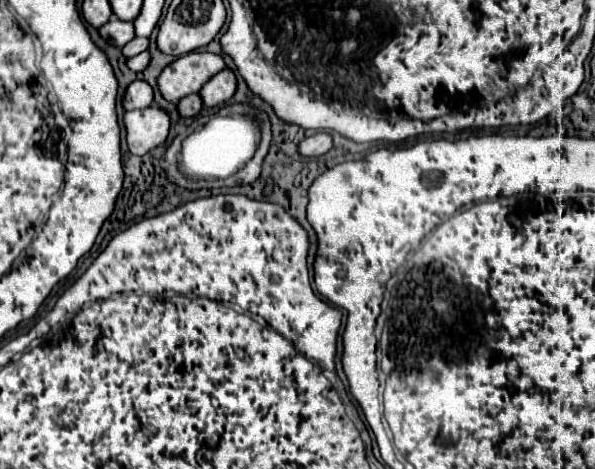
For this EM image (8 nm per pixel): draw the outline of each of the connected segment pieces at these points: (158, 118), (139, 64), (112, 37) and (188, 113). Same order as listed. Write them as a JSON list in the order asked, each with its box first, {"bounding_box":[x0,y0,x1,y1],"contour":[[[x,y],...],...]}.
[{"bounding_box":[124,107,170,155],"contour":[[[148,107],[142,111],[128,111],[124,115],[128,131],[128,149],[134,155],[146,155],[168,139],[170,115],[162,107]]]},{"bounding_box":[128,51,150,71],"contour":[[[144,51],[144,53],[128,59],[128,67],[132,71],[144,71],[148,65],[150,65],[150,51]]]},{"bounding_box":[100,17,134,47],"contour":[[[112,17],[106,25],[100,27],[100,35],[116,47],[124,47],[128,41],[134,39],[134,25],[130,21],[120,21]]]},{"bounding_box":[178,95,202,117],"contour":[[[188,95],[178,103],[178,111],[182,117],[196,117],[202,111],[202,97],[200,95]]]}]

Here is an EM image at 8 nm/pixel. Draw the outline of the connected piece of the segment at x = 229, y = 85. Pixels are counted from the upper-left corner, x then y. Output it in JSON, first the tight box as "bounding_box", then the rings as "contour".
{"bounding_box":[200,69,236,107],"contour":[[[222,69],[220,73],[216,73],[200,91],[200,95],[204,97],[204,105],[206,107],[218,107],[222,103],[226,103],[234,93],[236,93],[236,75],[232,69]]]}

